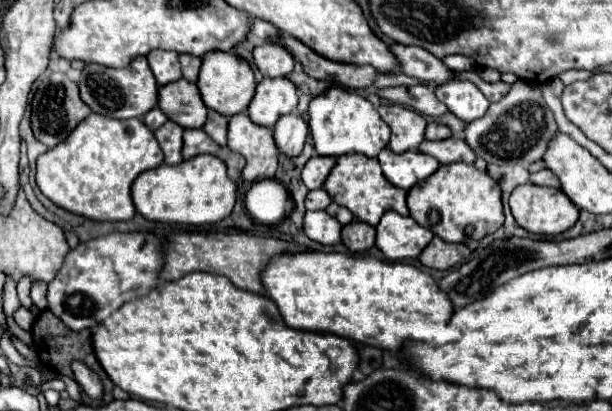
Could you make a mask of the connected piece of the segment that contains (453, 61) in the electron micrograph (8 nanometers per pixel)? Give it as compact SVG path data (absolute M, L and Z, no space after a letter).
M460 54L446 56L442 62L444 62L448 68L458 70L458 72L462 72L462 70L474 70L474 66L476 66L476 62L474 62L472 58L468 58L468 56L460 56Z

